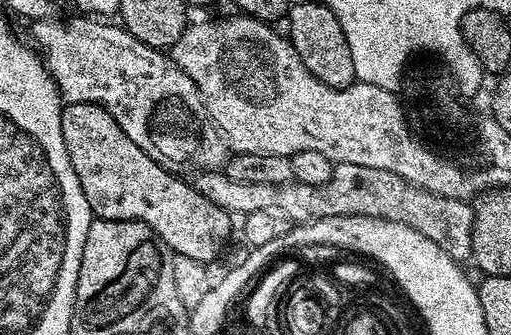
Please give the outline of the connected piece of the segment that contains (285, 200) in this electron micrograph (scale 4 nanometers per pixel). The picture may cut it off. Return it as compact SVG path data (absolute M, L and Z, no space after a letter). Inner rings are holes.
M343 163L342 165L334 164L333 174L331 179L325 185L312 185L311 183L303 183L302 181L289 180L287 182L281 182L278 185L275 183L253 183L253 182L237 182L235 179L231 179L224 171L210 171L207 173L198 173L192 178L191 184L193 188L198 189L201 194L207 199L211 199L211 203L215 203L221 209L228 211L230 215L246 215L251 212L263 211L267 213L280 214L285 218L286 222L296 223L298 225L306 225L309 221L318 221L319 219L327 219L331 215L343 215L344 217L378 217L384 221L394 221L395 223L403 223L407 227L411 227L415 231L419 231L423 235L427 235L427 239L431 239L435 244L440 247L448 255L448 257L454 259L462 259L461 257L468 258L473 252L473 211L474 206L466 203L464 200L455 197L440 197L434 193L428 193L425 189L415 187L411 183L407 183L407 179L403 179L399 175L395 175L391 171L383 171L379 167L359 167L359 163Z

